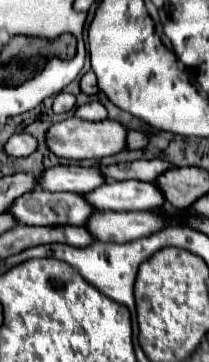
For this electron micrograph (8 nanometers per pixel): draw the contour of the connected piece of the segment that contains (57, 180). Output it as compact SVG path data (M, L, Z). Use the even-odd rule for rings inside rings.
M52 166L44 172L40 172L42 190L48 192L76 192L86 194L100 184L104 184L104 178L100 176L98 168L80 168L80 166Z

